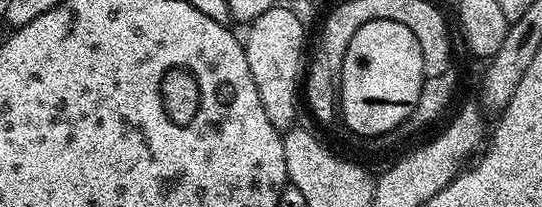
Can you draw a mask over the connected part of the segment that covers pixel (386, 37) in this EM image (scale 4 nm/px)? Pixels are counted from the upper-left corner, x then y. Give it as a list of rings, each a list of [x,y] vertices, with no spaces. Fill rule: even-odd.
[[[391,19],[363,23],[363,27],[355,31],[351,43],[347,43],[343,59],[340,116],[345,116],[345,125],[351,132],[368,139],[381,137],[399,128],[411,111],[415,111],[425,79],[423,55],[410,29]]]

